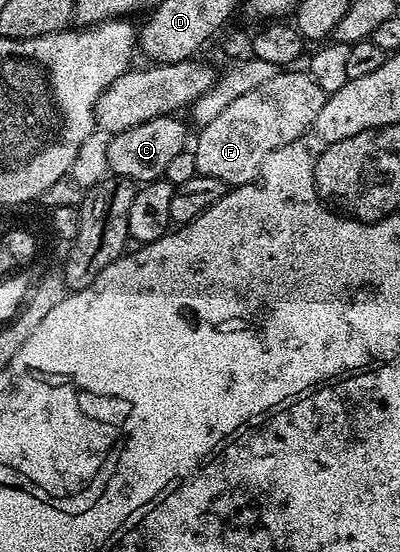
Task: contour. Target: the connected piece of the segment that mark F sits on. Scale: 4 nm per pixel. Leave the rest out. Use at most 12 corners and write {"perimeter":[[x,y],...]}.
{"perimeter":[[299,68],[198,131],[197,175],[234,188],[317,120],[329,95]]}

